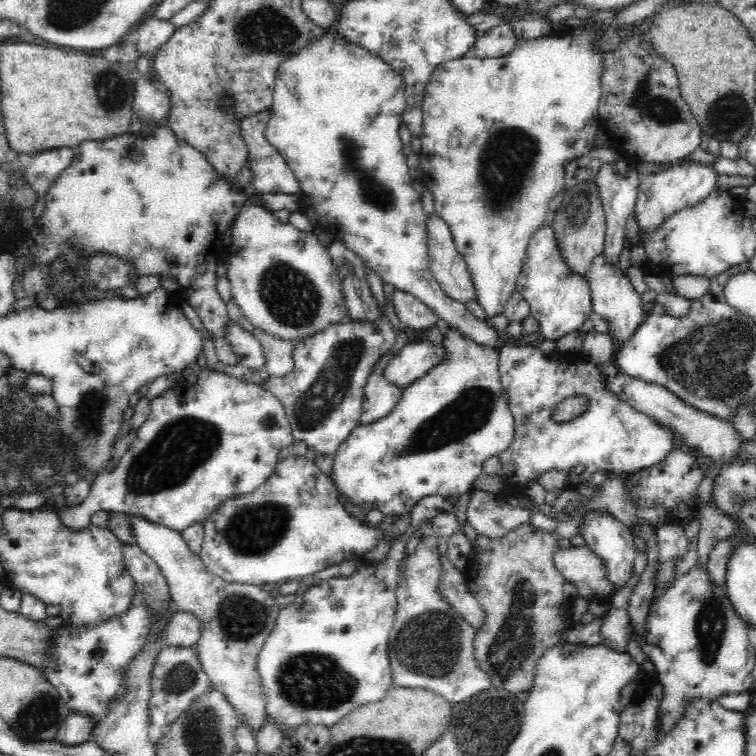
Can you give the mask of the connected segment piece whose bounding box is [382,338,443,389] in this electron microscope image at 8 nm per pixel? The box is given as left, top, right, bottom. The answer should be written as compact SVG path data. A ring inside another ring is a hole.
M422 338L416 339L408 342L398 355L391 358L382 375L390 386L404 389L416 379L422 378L430 368L438 365L442 353L442 343L430 344Z

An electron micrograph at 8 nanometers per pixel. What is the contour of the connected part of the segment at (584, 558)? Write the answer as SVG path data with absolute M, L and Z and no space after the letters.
M588 546L558 547L552 554L552 563L567 582L576 585L578 596L592 600L614 594L613 586L605 577L604 563Z

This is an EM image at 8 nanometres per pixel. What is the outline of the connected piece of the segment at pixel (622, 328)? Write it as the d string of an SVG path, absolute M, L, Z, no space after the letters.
M604 253L598 254L592 260L590 268L585 274L591 294L592 311L606 319L607 334L610 335L614 344L624 344L641 326L646 318L647 306L642 303L640 293L636 292L626 271L622 271L618 263L606 263Z

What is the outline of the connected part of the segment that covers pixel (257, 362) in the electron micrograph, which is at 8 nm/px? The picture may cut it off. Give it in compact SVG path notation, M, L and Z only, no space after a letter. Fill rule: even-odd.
M229 320L229 343L232 344L238 363L259 371L265 367L265 358L261 344L252 333L246 331L238 323Z

